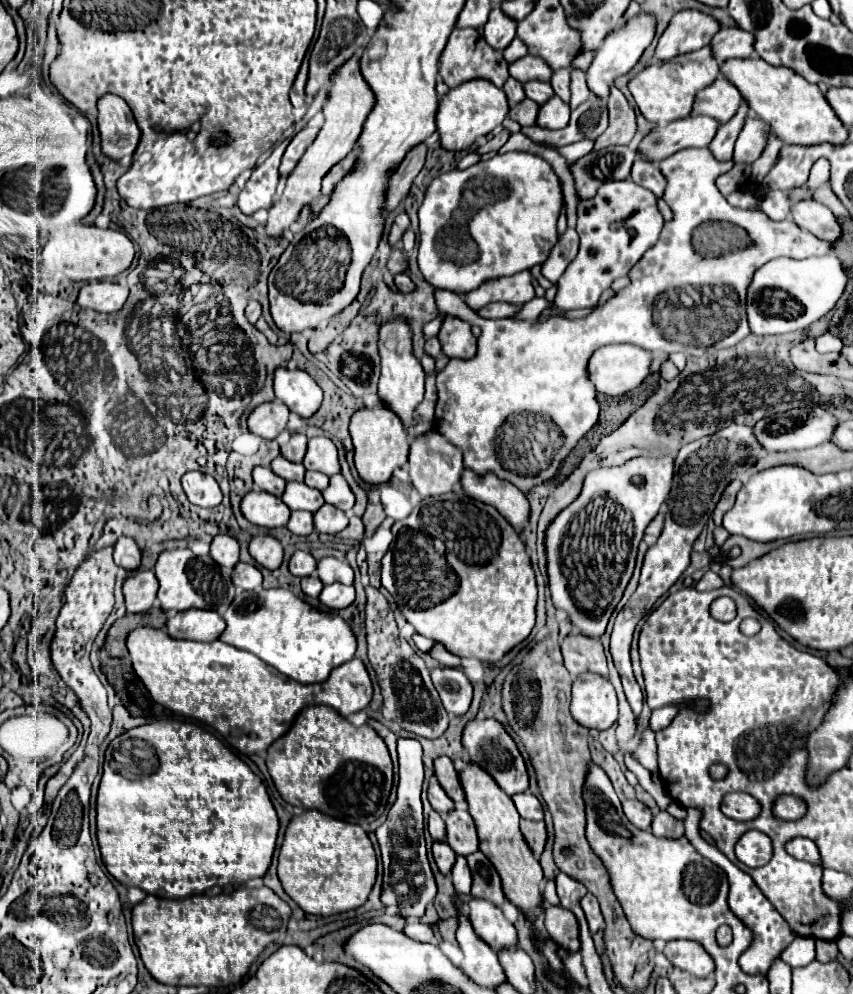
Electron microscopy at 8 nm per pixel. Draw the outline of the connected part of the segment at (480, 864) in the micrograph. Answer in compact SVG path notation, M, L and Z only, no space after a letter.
M480 850L472 856L466 856L466 860L472 870L472 896L486 898L496 906L502 906L506 896L500 886L500 876L496 868L492 868L492 862Z

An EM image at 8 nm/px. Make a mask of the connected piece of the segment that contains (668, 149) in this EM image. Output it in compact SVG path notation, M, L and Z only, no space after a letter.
M688 116L688 120L674 120L668 126L652 128L638 146L640 152L644 152L644 160L662 162L682 148L708 146L718 126L720 124L708 116Z

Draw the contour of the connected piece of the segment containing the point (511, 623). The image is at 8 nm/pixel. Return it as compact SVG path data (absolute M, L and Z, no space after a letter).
M444 494L444 496L432 496L432 498L424 498L414 512L406 518L400 520L392 526L392 534L394 534L394 542L390 544L388 554L382 558L382 586L392 594L394 602L398 604L398 608L402 610L404 618L416 628L418 634L432 638L436 642L440 642L448 652L462 656L462 658L478 658L482 662L498 662L502 656L506 656L512 648L516 648L520 642L524 642L536 622L536 578L534 578L534 570L530 564L530 556L526 552L524 542L520 540L520 536L516 534L516 530L506 522L504 516L500 516L500 512L492 506L484 506L472 500L462 500L456 494Z

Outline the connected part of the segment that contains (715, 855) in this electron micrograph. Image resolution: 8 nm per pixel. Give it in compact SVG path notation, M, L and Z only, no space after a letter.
M688 808L688 818L684 820L684 826L686 826L686 838L696 848L696 850L706 856L708 860L712 860L716 866L720 866L726 874L728 874L728 880L730 880L730 896L728 896L728 904L732 908L732 912L754 932L754 944L740 956L740 968L746 972L746 974L766 974L768 968L772 966L774 958L778 958L782 954L782 950L794 940L794 932L788 928L788 922L776 912L776 908L772 904L768 904L766 896L758 890L758 886L754 884L754 880L742 872L738 866L734 866L716 846L708 844L706 840L698 841L700 837L700 820L702 820L702 812L700 808Z

